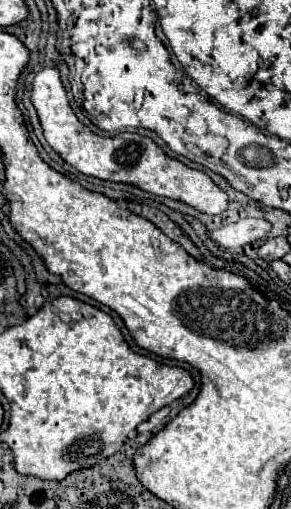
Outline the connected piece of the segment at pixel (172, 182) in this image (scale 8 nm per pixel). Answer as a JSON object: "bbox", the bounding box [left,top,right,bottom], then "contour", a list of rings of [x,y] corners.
{"bbox":[30,68,228,214],"contour":[[[54,68],[40,70],[32,80],[30,102],[36,108],[38,120],[44,130],[44,138],[50,148],[70,166],[86,176],[94,176],[108,182],[132,184],[148,194],[180,200],[202,214],[222,214],[228,206],[228,196],[222,192],[204,172],[192,170],[186,164],[168,158],[148,136],[136,132],[122,132],[114,138],[102,138],[86,128],[68,104],[66,90],[60,82],[60,74]]]}

